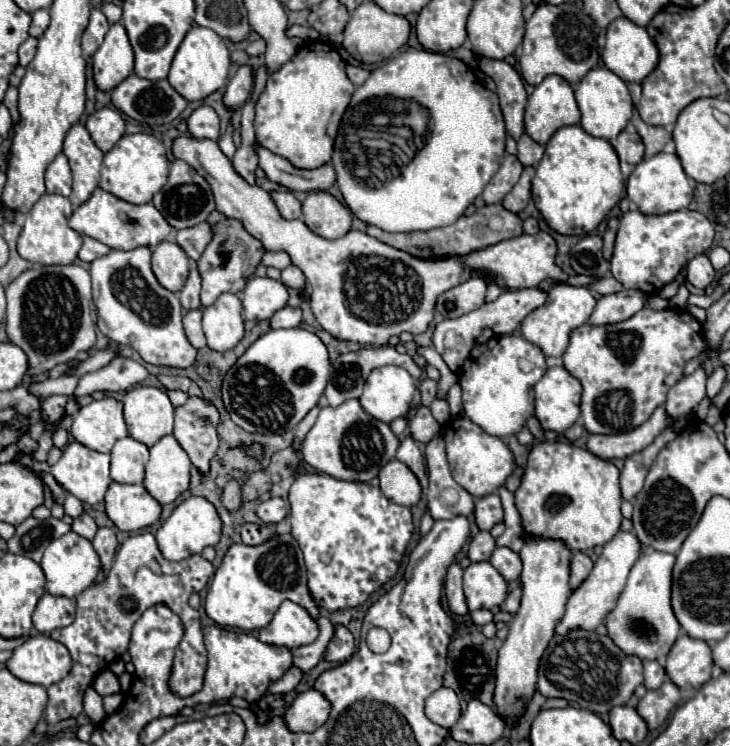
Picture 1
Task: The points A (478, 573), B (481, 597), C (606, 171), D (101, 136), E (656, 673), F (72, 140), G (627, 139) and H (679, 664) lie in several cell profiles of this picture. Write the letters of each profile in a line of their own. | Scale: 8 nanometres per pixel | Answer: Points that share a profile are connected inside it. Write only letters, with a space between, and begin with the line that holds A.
A B
C
D
E
F
G
H

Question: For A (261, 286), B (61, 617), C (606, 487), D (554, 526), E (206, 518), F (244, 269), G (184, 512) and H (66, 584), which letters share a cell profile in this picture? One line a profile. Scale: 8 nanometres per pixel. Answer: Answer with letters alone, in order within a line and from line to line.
A
B
C D
E G
F
H

